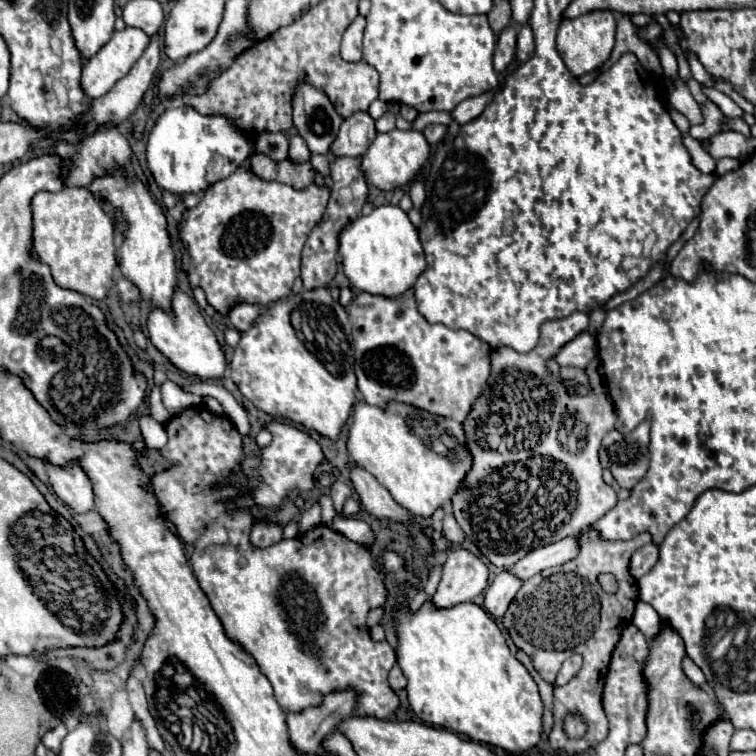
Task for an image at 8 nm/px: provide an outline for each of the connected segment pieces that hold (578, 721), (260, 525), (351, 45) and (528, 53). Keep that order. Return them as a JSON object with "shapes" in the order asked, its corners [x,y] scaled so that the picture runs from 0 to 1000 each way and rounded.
{"shapes":[[[[751,947],[749,950],[749,958],[746,958],[746,966],[749,966],[749,971],[751,974],[770,974],[772,971],[772,966],[775,966],[775,960],[772,960],[772,955],[770,955],[770,950],[767,947]]],[[[354,688],[339,690],[331,706],[336,722],[360,722],[373,712],[376,712],[376,696],[370,690],[354,690]]],[[[474,21],[452,48],[452,77],[458,82],[476,82],[479,79],[479,50],[481,50],[484,26]]],[[[698,32],[688,34],[685,40],[685,61],[683,61],[683,79],[685,82],[698,82],[706,74],[706,48],[704,37]]]]}

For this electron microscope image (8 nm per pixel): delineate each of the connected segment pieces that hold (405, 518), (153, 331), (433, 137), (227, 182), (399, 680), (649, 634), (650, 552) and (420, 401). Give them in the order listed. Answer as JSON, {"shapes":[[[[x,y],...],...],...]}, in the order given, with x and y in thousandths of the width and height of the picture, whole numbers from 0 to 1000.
{"shapes":[[[[468,616],[466,619],[466,640],[471,646],[471,651],[476,653],[479,667],[484,669],[484,675],[489,680],[495,680],[497,685],[513,685],[519,690],[545,690],[545,677],[537,675],[532,667],[526,667],[513,648],[508,648],[492,627],[487,627],[484,622]]],[[[230,384],[230,392],[225,397],[225,410],[217,410],[212,405],[201,405],[196,415],[196,444],[201,455],[238,489],[257,495],[267,503],[275,500],[294,500],[299,495],[299,476],[296,466],[283,444],[283,439],[275,434],[270,418],[265,415],[265,407],[259,405],[257,394],[251,394],[241,384]]],[[[569,164],[569,167],[563,167],[561,180],[563,180],[563,185],[569,190],[579,190],[590,180],[590,175],[593,175],[593,167],[587,167],[587,164]]],[[[317,222],[302,235],[280,243],[265,270],[243,280],[235,299],[241,357],[251,373],[251,381],[267,381],[272,397],[291,415],[302,413],[302,405],[312,399],[360,402],[384,389],[389,370],[397,365],[397,341],[407,310],[423,294],[434,272],[434,249],[413,243],[405,251],[389,251],[370,241],[352,241],[333,228]]],[[[521,878],[521,884],[516,886],[513,902],[516,902],[516,910],[519,910],[521,915],[529,915],[529,913],[537,910],[537,897],[534,897],[534,892],[532,892],[532,886],[529,886],[526,878]]],[[[844,796],[841,799],[841,810],[836,817],[836,825],[854,841],[854,844],[868,844],[876,833],[876,817],[868,812],[868,807],[854,799],[854,796]]],[[[854,720],[849,725],[844,725],[839,733],[836,733],[836,741],[833,741],[833,754],[836,759],[844,765],[844,762],[852,762],[868,743],[870,743],[870,722],[868,720]]],[[[545,384],[529,394],[476,386],[458,410],[468,444],[468,489],[481,532],[508,540],[513,532],[524,529],[614,558],[627,529],[646,511],[648,455],[616,437],[569,429],[553,413]]]]}

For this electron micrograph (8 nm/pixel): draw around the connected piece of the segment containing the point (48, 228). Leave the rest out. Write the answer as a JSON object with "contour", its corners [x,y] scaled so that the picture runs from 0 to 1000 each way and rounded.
{"contour":[[[87,246],[79,254],[50,254],[42,262],[42,339],[69,357],[79,381],[138,397],[148,381],[153,352],[151,294],[114,249]]]}

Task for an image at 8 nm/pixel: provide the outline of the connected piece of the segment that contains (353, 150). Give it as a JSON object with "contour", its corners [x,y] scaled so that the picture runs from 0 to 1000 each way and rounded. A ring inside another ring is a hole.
{"contour":[[[466,151],[466,156],[458,156],[452,161],[447,183],[439,190],[439,204],[444,209],[479,206],[492,190],[492,183],[497,183],[497,169],[489,151]]]}

